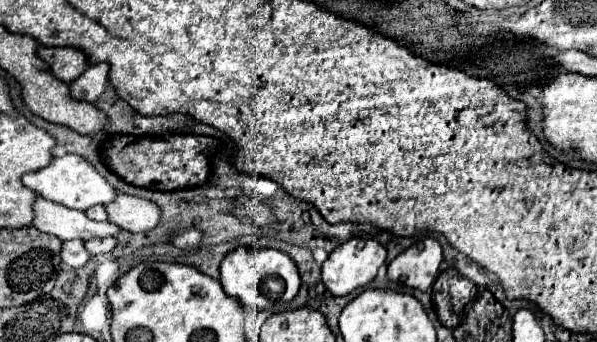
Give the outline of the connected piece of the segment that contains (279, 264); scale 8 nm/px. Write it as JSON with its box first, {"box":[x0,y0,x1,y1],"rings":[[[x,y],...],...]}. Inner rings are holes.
{"box":[221,247,299,309],"rings":[[[237,247],[221,261],[221,285],[231,297],[239,297],[241,305],[255,309],[269,309],[273,303],[291,301],[299,291],[299,273],[289,255],[269,247]]]}

